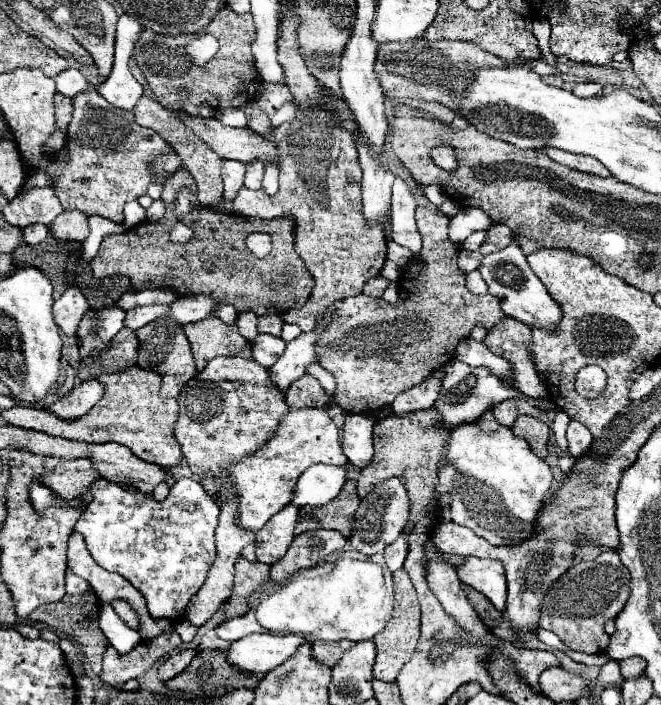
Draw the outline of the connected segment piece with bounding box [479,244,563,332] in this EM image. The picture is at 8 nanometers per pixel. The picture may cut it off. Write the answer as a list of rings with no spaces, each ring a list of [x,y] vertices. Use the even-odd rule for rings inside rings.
[[[509,244],[501,252],[487,254],[483,258],[481,266],[479,266],[479,272],[481,272],[483,280],[489,286],[489,292],[501,300],[501,310],[507,316],[511,316],[511,318],[515,318],[515,320],[519,320],[527,326],[545,328],[547,332],[553,332],[561,324],[563,310],[549,296],[543,282],[537,280],[535,272],[531,272],[531,268],[527,264],[527,258],[525,258],[525,254],[521,252],[521,248],[517,244]]]

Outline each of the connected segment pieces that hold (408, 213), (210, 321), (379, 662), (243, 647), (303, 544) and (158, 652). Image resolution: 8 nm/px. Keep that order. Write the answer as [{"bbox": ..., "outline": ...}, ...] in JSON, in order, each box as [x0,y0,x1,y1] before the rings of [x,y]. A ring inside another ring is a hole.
[{"bbox":[391,178,422,251],"outline":[[[397,178],[393,184],[393,200],[391,200],[391,238],[393,242],[401,244],[401,246],[418,246],[416,250],[420,251],[422,248],[422,238],[417,232],[415,226],[415,208],[417,208],[417,200],[413,196],[413,192],[409,190],[409,186]]]},{"bbox":[183,314,251,372],"outline":[[[209,314],[199,322],[183,324],[183,332],[191,344],[199,372],[217,356],[251,358],[251,342],[239,334],[237,326],[225,326],[215,314]]]},{"bbox":[373,568,421,682],"outline":[[[403,568],[393,572],[393,584],[395,584],[393,616],[387,622],[387,626],[373,638],[373,642],[377,646],[377,660],[375,660],[373,674],[377,680],[385,680],[385,682],[393,682],[395,676],[399,674],[401,666],[405,664],[405,660],[413,654],[415,644],[419,640],[419,618],[421,618],[421,606],[417,600],[417,592],[415,592],[415,588],[413,588],[413,584]]]},{"bbox":[227,634,303,674],"outline":[[[249,634],[231,642],[227,662],[243,674],[267,674],[283,664],[303,642],[295,634]]]},{"bbox":[271,530,347,584],"outline":[[[311,530],[293,538],[287,554],[271,566],[271,580],[275,584],[285,582],[295,572],[313,568],[327,560],[327,556],[337,554],[347,544],[347,538],[335,530]]]},{"bbox":[99,630,181,686],"outline":[[[175,630],[165,632],[155,640],[143,640],[127,654],[119,654],[111,644],[107,644],[103,654],[103,672],[99,678],[107,684],[119,686],[131,678],[137,678],[139,674],[145,674],[151,668],[151,664],[175,652],[179,646],[181,638]]]}]

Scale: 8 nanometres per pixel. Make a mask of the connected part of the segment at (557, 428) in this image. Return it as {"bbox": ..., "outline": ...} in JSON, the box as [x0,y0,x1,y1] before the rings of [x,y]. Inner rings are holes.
{"bbox":[553,410,571,452],"outline":[[[557,410],[557,414],[555,414],[555,420],[553,420],[553,434],[555,434],[555,438],[557,438],[557,446],[563,450],[563,452],[567,452],[567,438],[565,438],[565,430],[567,430],[567,424],[571,422],[571,418],[563,412],[563,410]]]}

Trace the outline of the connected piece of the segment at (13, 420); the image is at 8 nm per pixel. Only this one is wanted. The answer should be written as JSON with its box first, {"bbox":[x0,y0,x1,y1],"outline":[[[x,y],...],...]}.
{"bbox":[1,366,183,470],"outline":[[[131,366],[121,374],[99,376],[99,380],[105,384],[105,396],[85,416],[79,416],[75,420],[59,420],[49,410],[33,408],[33,406],[13,406],[9,410],[1,410],[1,416],[9,424],[41,430],[69,440],[83,440],[93,444],[117,442],[127,446],[137,458],[143,458],[165,470],[177,466],[183,458],[181,448],[173,434],[179,408],[177,408],[177,400],[163,400],[159,396],[161,378],[157,376],[157,372]]]}

